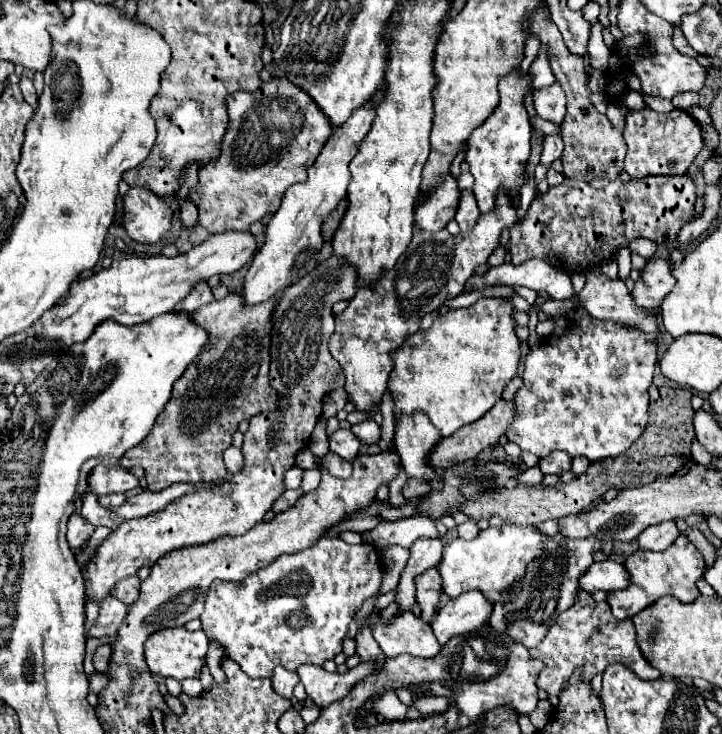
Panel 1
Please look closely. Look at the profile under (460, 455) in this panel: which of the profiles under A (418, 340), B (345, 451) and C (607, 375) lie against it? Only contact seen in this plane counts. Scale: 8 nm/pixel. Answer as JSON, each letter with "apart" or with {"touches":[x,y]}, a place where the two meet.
{"A":{"touches":[475,420]},"B":"apart","C":{"touches":[514,416]}}

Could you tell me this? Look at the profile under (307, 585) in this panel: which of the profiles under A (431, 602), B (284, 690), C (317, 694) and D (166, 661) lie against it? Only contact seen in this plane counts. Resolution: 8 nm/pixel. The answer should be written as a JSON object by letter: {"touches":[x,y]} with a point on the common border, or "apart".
{"A":"apart","B":{"touches":[283,667]},"C":{"touches":[308,663]},"D":{"touches":[205,634]}}

